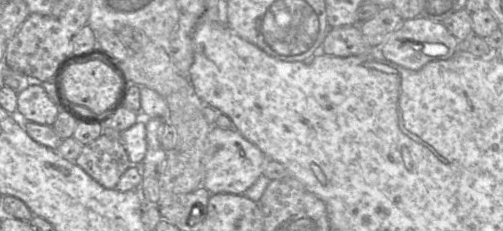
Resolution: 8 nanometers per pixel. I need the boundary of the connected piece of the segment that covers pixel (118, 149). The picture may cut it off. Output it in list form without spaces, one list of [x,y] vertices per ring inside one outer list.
[[[103,133],[97,139],[83,145],[74,162],[107,189],[115,188],[122,174],[131,165],[120,138]]]

